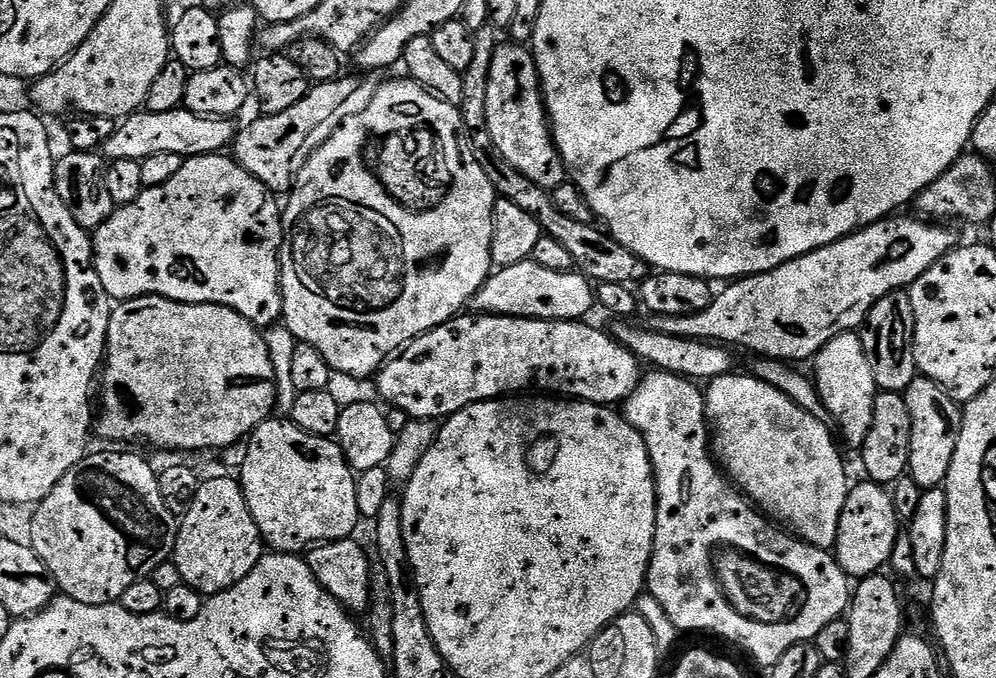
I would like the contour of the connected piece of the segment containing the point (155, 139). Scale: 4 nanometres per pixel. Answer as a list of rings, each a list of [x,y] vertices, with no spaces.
[[[164,108],[161,112],[141,110],[133,112],[102,145],[102,152],[109,161],[142,161],[154,154],[189,156],[215,156],[233,147],[238,135],[238,124],[227,116],[199,116],[188,108]]]

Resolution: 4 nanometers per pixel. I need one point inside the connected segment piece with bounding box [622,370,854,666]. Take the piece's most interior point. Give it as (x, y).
(717, 566)

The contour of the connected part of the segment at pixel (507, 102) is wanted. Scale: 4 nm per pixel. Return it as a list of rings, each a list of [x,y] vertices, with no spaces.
[[[501,43],[494,54],[494,62],[490,62],[490,86],[486,89],[486,122],[490,130],[490,138],[494,138],[494,146],[530,182],[549,190],[562,186],[566,182],[564,160],[552,140],[552,125],[548,118],[548,109],[544,107],[544,90],[540,86],[540,75],[536,69],[536,57],[523,43]]]

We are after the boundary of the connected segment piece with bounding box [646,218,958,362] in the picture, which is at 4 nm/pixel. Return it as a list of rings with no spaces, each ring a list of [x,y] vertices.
[[[889,218],[880,220],[876,224],[868,224],[859,232],[851,232],[848,236],[843,236],[840,240],[835,240],[832,244],[822,246],[818,250],[814,250],[805,256],[794,258],[790,262],[786,262],[782,266],[778,266],[772,272],[763,272],[757,276],[746,276],[739,280],[734,280],[723,285],[724,288],[715,293],[712,298],[712,304],[706,310],[702,310],[698,314],[686,314],[685,316],[654,316],[649,315],[646,320],[647,327],[654,329],[658,334],[674,334],[681,336],[687,340],[707,340],[715,342],[721,346],[731,346],[733,349],[744,347],[749,348],[755,355],[760,358],[769,360],[782,360],[785,362],[800,362],[796,360],[811,361],[817,352],[822,350],[822,346],[826,346],[826,342],[830,342],[830,338],[838,338],[838,334],[843,332],[857,331],[868,319],[870,310],[882,298],[886,298],[886,294],[898,292],[907,289],[918,278],[922,278],[922,274],[926,274],[926,270],[930,270],[930,266],[934,266],[934,262],[938,262],[947,253],[957,247],[955,227],[945,226],[940,222],[929,222],[923,218],[915,218],[916,220],[896,220],[900,218]]]

